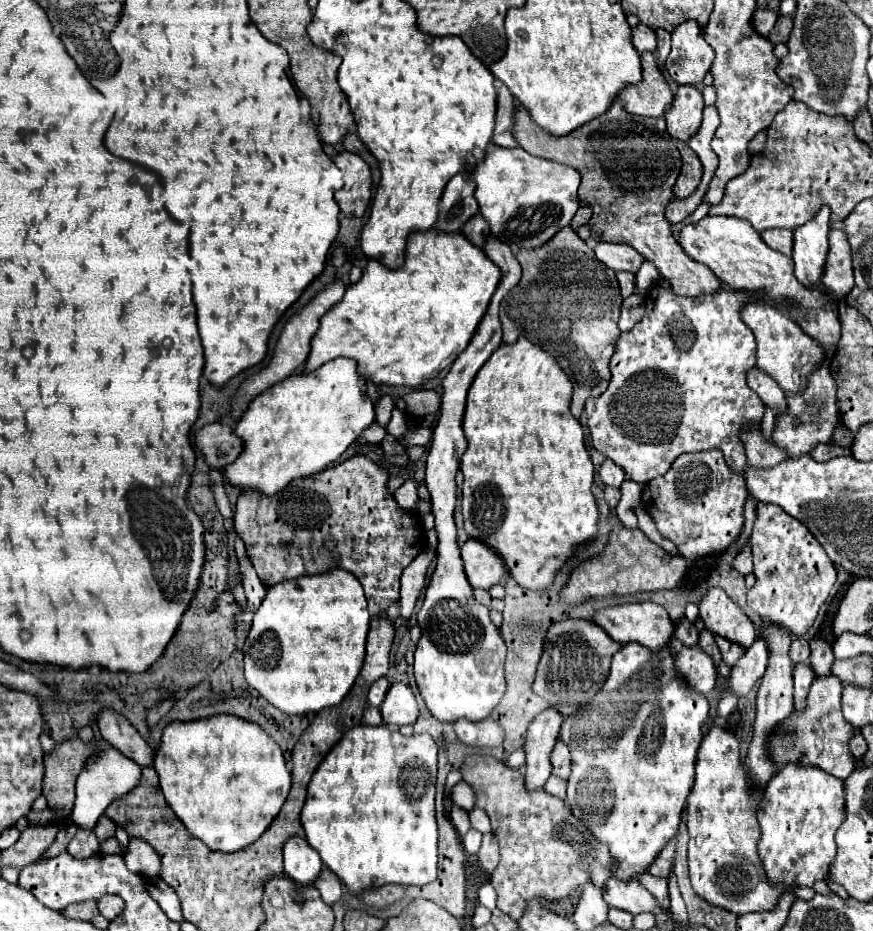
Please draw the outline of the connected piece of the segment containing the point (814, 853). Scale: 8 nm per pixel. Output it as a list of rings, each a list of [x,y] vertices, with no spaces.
[[[786,762],[782,770],[768,782],[762,806],[756,812],[760,824],[758,858],[772,886],[808,886],[812,888],[816,880],[824,878],[828,864],[836,856],[834,834],[844,822],[844,780],[830,776],[822,768],[802,766],[800,762]]]

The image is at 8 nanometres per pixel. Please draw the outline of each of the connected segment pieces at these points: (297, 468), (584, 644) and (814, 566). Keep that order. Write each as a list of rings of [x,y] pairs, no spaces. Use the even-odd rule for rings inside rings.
[[[336,358],[320,366],[316,372],[298,372],[294,376],[288,376],[280,384],[256,396],[256,400],[252,400],[246,414],[238,420],[234,428],[234,434],[240,436],[244,442],[244,450],[232,464],[222,468],[222,474],[226,476],[226,482],[238,488],[240,492],[256,490],[260,494],[274,496],[296,478],[306,478],[324,472],[372,422],[374,404],[366,396],[366,386],[356,372],[356,362],[352,358]]]
[[[562,620],[548,630],[544,656],[538,664],[534,692],[548,700],[552,708],[556,708],[562,716],[568,716],[580,708],[584,708],[596,692],[604,686],[612,656],[622,648],[620,642],[612,640],[604,628],[600,628],[592,620]]]
[[[764,502],[758,504],[758,520],[750,536],[750,548],[754,554],[756,584],[748,592],[748,606],[762,620],[772,620],[794,636],[804,636],[836,582],[832,560],[800,520],[776,504]]]

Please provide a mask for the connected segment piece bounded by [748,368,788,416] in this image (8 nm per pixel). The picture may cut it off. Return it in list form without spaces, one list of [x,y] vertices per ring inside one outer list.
[[[758,368],[748,370],[748,386],[760,396],[760,400],[774,412],[774,416],[784,416],[788,412],[788,404],[786,404],[786,396],[780,390],[780,386],[766,376],[764,372],[760,372]]]

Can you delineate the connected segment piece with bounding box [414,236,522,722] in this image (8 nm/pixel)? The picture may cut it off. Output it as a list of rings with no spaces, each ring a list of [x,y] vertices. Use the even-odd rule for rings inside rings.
[[[488,236],[488,244],[484,246],[484,254],[502,270],[500,284],[490,300],[490,306],[478,324],[468,348],[458,356],[456,364],[452,364],[446,374],[442,386],[442,406],[440,418],[434,428],[434,438],[430,444],[428,460],[426,460],[426,488],[432,496],[432,514],[436,518],[438,532],[438,562],[436,570],[426,588],[424,604],[418,612],[418,626],[422,628],[422,638],[416,644],[414,652],[414,676],[420,688],[420,694],[426,702],[426,708],[442,722],[454,722],[458,718],[468,718],[472,722],[484,720],[490,716],[492,708],[504,696],[504,658],[506,644],[492,624],[488,608],[476,602],[472,594],[472,586],[464,574],[464,562],[460,556],[460,546],[456,542],[456,524],[454,524],[454,508],[456,508],[456,474],[460,470],[460,458],[468,448],[468,440],[464,436],[462,418],[466,408],[466,392],[482,364],[492,356],[492,352],[502,344],[502,330],[498,308],[502,298],[520,282],[522,270],[512,254],[512,250],[498,242],[494,236]]]

